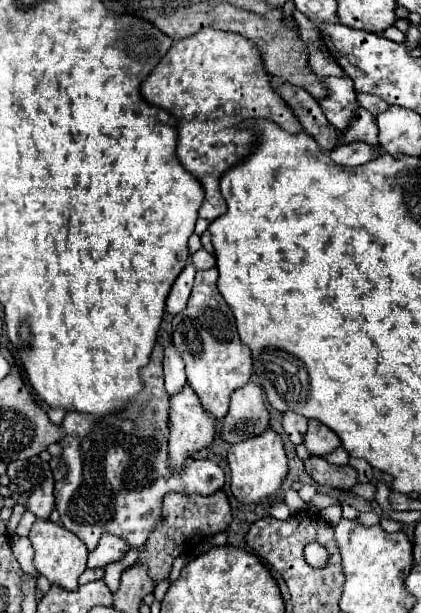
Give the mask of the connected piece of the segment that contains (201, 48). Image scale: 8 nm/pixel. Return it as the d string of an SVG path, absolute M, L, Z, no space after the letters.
M204 28L180 42L176 42L164 58L156 64L156 68L146 76L146 80L140 86L142 98L170 114L178 120L178 160L180 164L198 178L198 182L204 186L205 199L199 209L198 216L206 220L214 220L216 216L222 216L226 212L226 202L220 198L220 176L226 172L226 168L238 164L254 146L256 136L250 130L236 130L236 124L240 124L246 118L266 118L276 122L280 128L286 128L288 132L302 132L296 116L290 112L290 108L284 104L284 100L272 90L270 78L264 72L262 58L258 48L246 40L240 34L234 32L222 32L214 28Z

